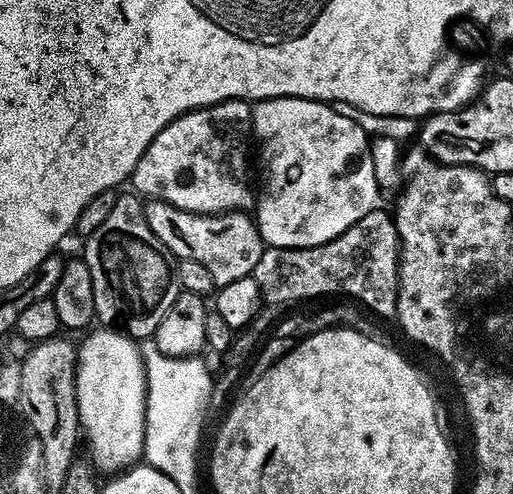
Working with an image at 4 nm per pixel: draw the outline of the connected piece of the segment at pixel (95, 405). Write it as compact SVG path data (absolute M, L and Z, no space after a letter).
M92 329L78 343L76 363L76 401L83 442L88 442L87 458L97 472L119 473L139 464L144 453L146 421L146 375L144 357L137 340L115 329Z

